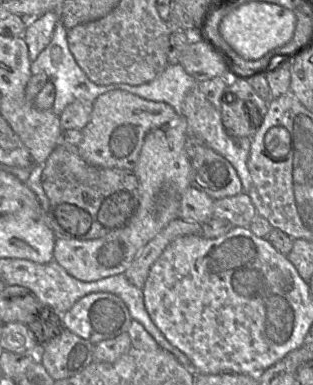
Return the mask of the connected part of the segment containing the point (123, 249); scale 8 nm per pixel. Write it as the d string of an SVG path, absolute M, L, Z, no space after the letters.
M181 115L172 123L152 129L146 134L137 165L133 170L139 182L139 206L135 216L125 228L117 229L101 238L92 240L56 238L53 251L54 260L71 276L80 281L91 282L124 273L141 249L170 221L179 218L182 195L191 185L191 161L185 151L187 135L187 122Z

